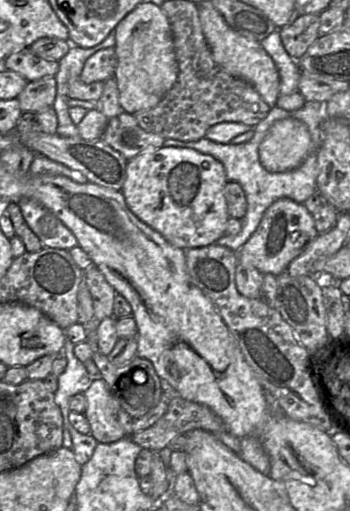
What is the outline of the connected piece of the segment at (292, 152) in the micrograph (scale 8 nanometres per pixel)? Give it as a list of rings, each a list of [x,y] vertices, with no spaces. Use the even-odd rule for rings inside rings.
[[[294,118],[275,122],[259,146],[259,160],[270,173],[298,168],[311,152],[307,126]]]

